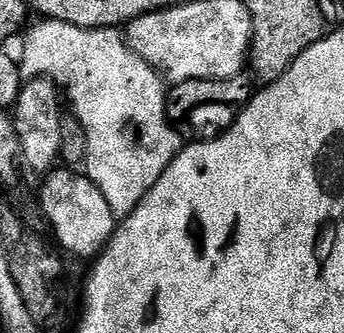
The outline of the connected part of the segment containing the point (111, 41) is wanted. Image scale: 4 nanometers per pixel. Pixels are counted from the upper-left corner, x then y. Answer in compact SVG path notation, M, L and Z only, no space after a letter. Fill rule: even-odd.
M38 20L32 26L25 31L27 34L26 43L22 46L22 58L20 54L22 77L26 80L51 78L54 81L54 85L64 95L69 109L70 106L74 109L71 110L73 117L78 119L86 133L86 177L94 181L100 192L104 192L104 200L108 200L108 208L112 208L115 219L125 220L138 207L140 200L144 200L144 196L152 192L156 180L164 176L168 164L172 164L172 160L184 145L183 139L176 133L170 117L166 114L167 83L157 70L153 70L130 47L121 29L85 30L53 20Z

